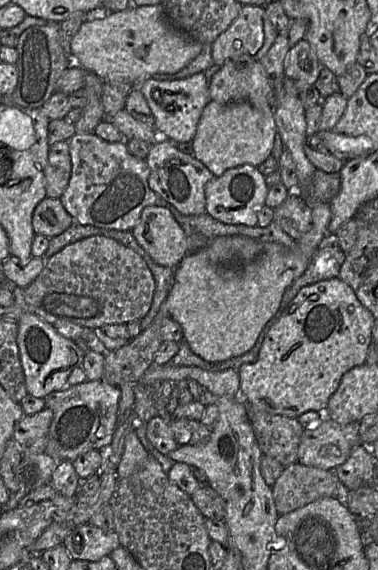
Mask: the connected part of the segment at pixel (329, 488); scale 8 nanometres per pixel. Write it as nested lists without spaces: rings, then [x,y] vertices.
[[[299,462],[285,467],[271,490],[279,515],[325,497],[335,497],[346,506],[347,493],[350,491],[340,484],[335,471],[305,466]]]

